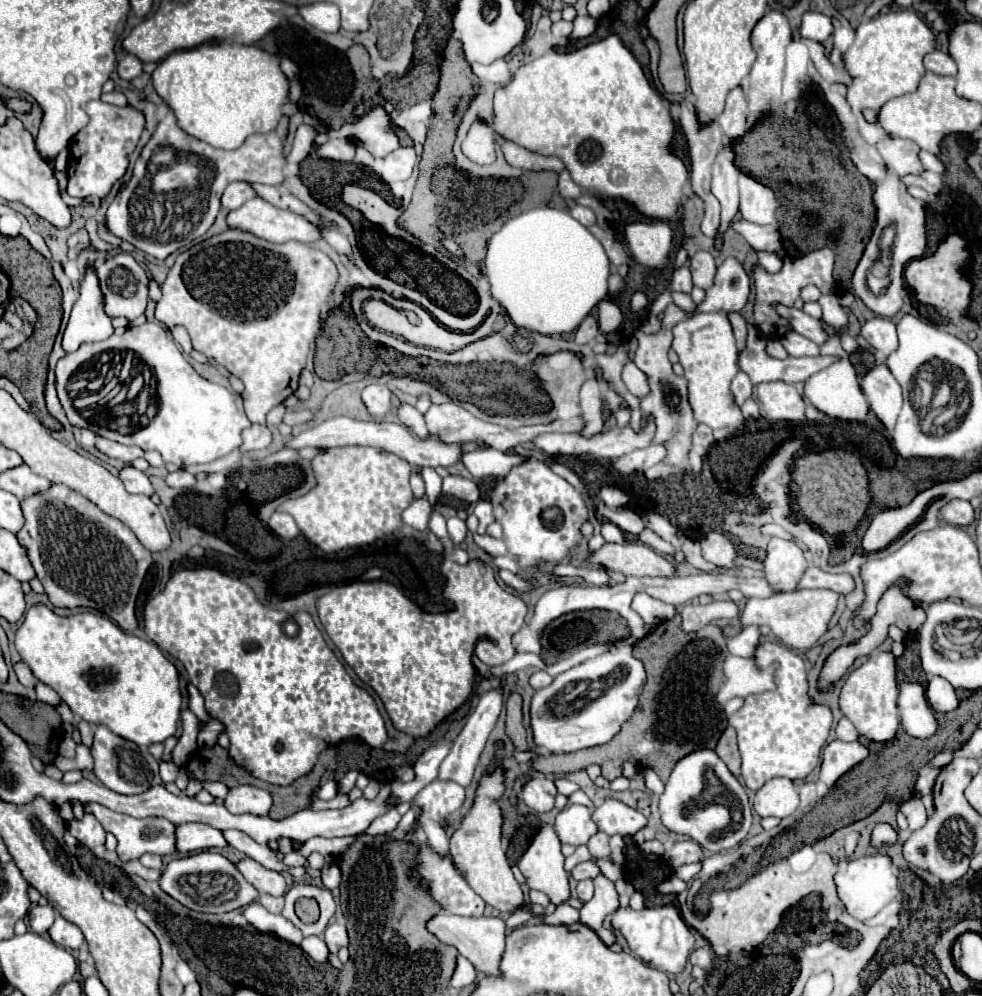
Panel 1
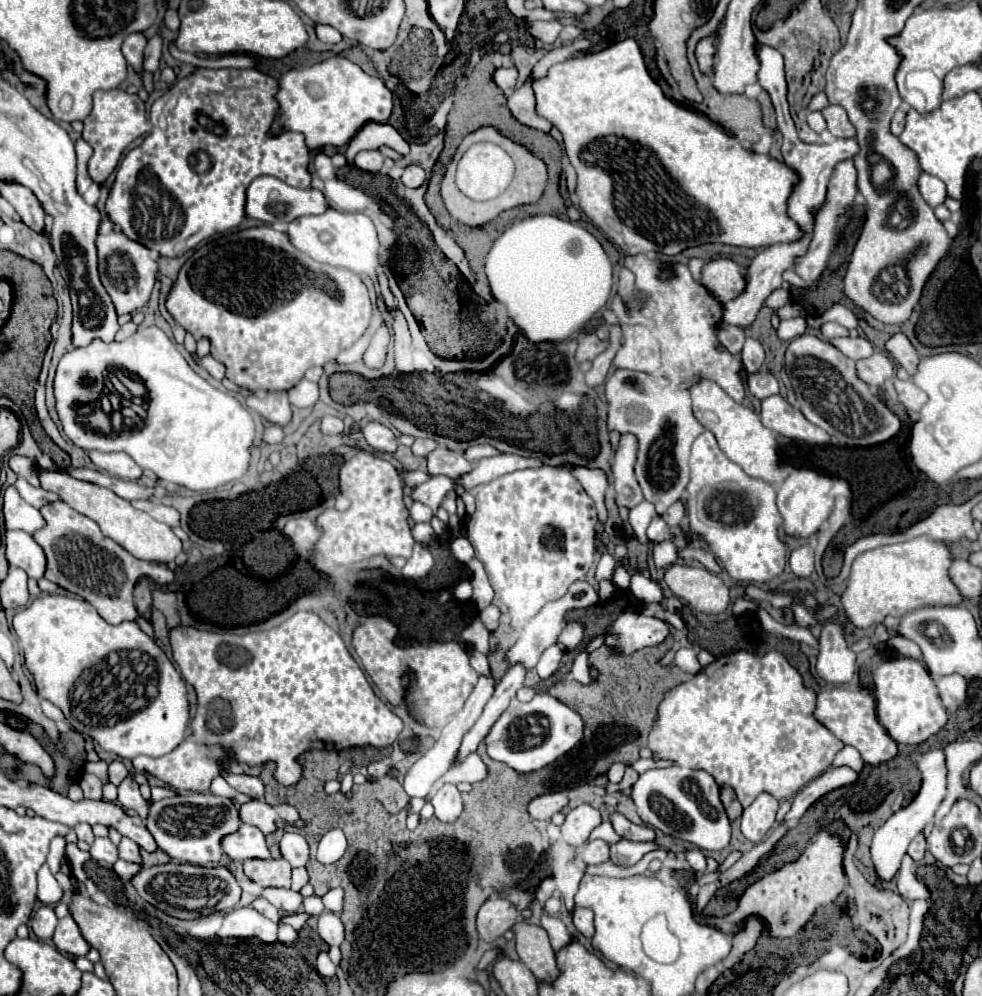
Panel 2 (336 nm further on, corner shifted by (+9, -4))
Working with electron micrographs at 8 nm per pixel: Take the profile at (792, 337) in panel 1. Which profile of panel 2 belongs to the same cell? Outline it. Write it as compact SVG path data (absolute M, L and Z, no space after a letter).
M800 335L792 339L786 349L784 367L796 393L798 407L806 419L822 427L838 443L870 447L888 441L900 431L900 419L884 403L880 403L876 395L870 393L866 383L854 375L854 361L842 355L830 343L814 335Z

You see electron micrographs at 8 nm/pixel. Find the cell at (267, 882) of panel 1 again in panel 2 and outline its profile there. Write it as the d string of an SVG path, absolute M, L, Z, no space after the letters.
M268 887L262 891L262 897L268 899L274 907L288 911L288 913L296 913L302 905L302 897L300 893L292 891L292 889L278 889L278 887Z

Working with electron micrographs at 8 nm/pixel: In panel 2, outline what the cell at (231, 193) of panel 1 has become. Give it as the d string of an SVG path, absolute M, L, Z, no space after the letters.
M258 177L246 189L244 211L248 217L264 221L264 223L274 223L274 221L288 223L290 219L298 219L302 215L318 215L318 213L326 211L326 207L328 207L328 203L318 189L296 189L274 177Z

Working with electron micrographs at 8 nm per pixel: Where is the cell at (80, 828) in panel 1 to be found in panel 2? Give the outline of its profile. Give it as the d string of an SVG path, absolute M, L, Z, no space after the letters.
M96 837L94 843L92 843L92 847L90 847L90 855L102 867L112 867L112 863L118 859L118 849L116 849L116 845L108 837L106 839Z

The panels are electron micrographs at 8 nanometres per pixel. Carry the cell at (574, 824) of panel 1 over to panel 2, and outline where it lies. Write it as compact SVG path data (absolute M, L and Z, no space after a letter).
M580 805L580 807L572 809L572 811L566 815L566 821L562 823L560 831L562 831L562 837L564 837L570 845L578 847L578 845L582 845L582 843L588 839L590 831L600 825L600 821L602 821L602 819L600 819L598 809L594 809L594 807L590 807L590 805Z

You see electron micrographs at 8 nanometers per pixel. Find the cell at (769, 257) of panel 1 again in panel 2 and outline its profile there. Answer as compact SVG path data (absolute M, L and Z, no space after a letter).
M776 289L770 293L770 297L766 299L766 305L770 309L778 309L778 307L784 307L786 303L790 301L790 293L786 289Z

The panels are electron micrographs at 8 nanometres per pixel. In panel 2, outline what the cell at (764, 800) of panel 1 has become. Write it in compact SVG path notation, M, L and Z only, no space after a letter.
M760 793L756 801L744 809L742 813L742 833L752 843L758 843L766 831L774 825L774 817L778 811L778 801L770 793Z

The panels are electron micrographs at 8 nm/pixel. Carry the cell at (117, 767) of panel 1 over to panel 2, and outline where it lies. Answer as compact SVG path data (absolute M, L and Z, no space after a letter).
M128 773L124 777L124 781L118 785L118 803L122 807L126 807L126 809L128 807L136 809L136 813L142 819L146 819L146 815L148 815L148 803L142 799L140 789L138 789L138 783L134 781L134 775L132 773Z

